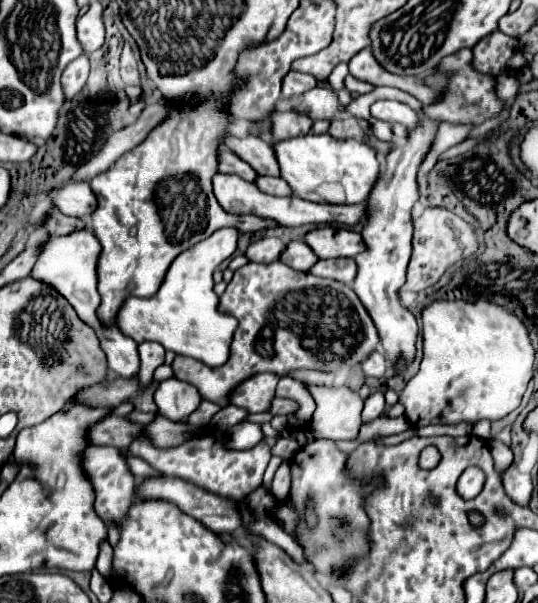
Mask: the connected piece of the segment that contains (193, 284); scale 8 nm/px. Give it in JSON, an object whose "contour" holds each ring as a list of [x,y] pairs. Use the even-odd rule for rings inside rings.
{"contour":[[[220,228],[206,240],[182,252],[168,268],[158,294],[152,298],[128,298],[120,308],[116,326],[138,344],[154,340],[166,350],[200,360],[210,368],[222,366],[230,358],[230,342],[238,322],[232,314],[218,310],[220,298],[214,292],[212,272],[236,252],[238,238],[240,230]]]}

